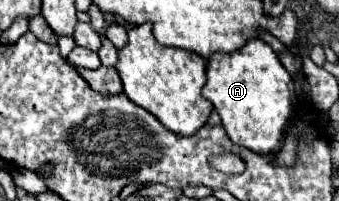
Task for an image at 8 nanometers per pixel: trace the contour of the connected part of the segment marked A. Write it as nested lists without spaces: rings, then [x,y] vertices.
[[[251,38],[243,48],[223,54],[215,52],[207,60],[207,82],[203,96],[211,100],[221,116],[227,136],[237,144],[257,154],[267,154],[281,148],[285,126],[295,114],[297,96],[289,72],[279,62],[277,54],[261,38]]]

